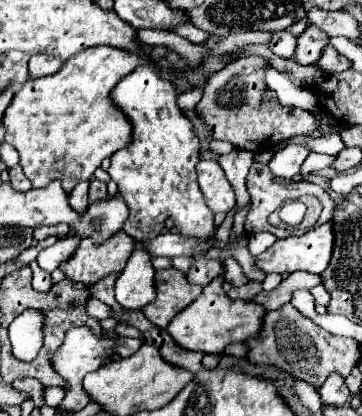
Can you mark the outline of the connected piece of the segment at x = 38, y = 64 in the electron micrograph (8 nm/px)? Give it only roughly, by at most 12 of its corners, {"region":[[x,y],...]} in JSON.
{"region":[[36,54],[30,58],[30,78],[56,74],[64,60]]}

